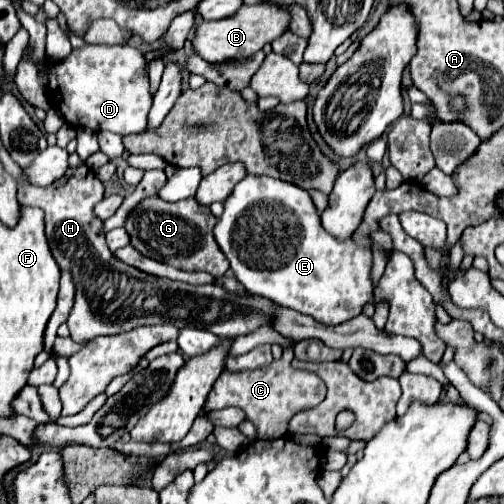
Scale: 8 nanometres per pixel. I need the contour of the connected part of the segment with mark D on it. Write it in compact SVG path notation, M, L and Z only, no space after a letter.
M129 44L75 48L63 62L47 66L49 96L73 126L91 126L91 130L109 130L115 134L133 134L147 128L153 94L145 68L145 54Z

